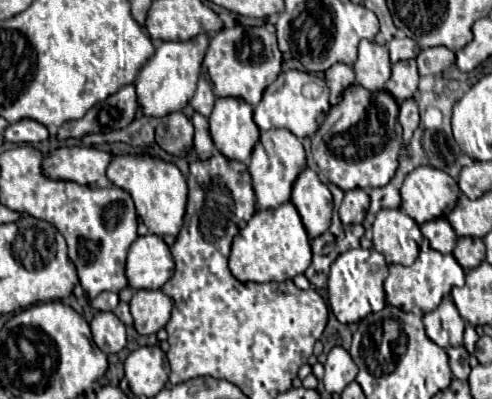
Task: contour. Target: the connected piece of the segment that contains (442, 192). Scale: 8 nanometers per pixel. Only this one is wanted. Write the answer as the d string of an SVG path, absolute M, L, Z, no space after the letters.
M419 166L407 176L401 186L401 208L417 224L447 216L459 198L457 182L443 170Z

